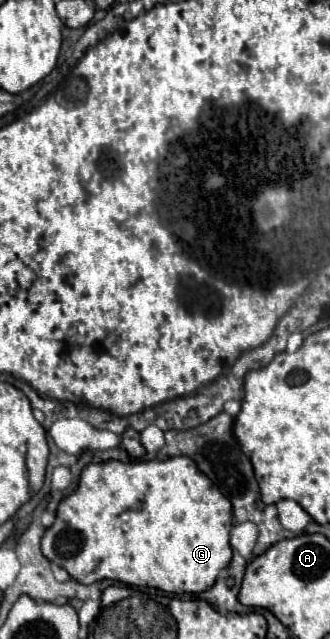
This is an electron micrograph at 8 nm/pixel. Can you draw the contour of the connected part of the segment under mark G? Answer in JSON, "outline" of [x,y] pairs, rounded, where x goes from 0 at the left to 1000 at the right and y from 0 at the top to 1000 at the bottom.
{"outline":[[[524,714],[506,720],[415,720],[391,726],[324,720],[252,732],[233,764],[179,786],[173,811],[124,845],[124,864],[148,879],[197,889],[209,901],[245,914],[330,905],[391,917],[482,920],[518,930],[597,930],[633,923],[658,898],[694,886],[694,829],[700,786],[603,739],[579,717]]]}

